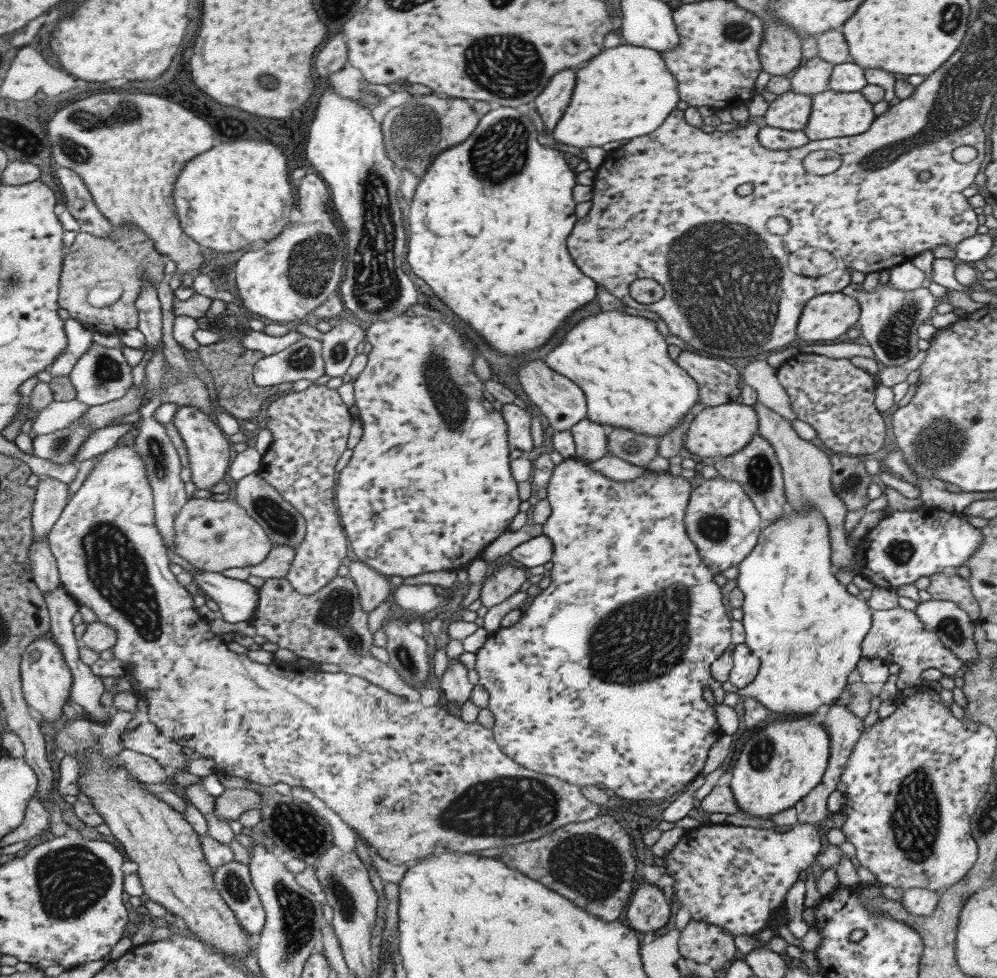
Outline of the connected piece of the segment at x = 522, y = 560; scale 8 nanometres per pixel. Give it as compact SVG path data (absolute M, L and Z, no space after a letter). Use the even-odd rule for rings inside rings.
M543 534L521 542L508 552L508 559L515 560L527 568L541 566L549 562L552 555L552 542Z

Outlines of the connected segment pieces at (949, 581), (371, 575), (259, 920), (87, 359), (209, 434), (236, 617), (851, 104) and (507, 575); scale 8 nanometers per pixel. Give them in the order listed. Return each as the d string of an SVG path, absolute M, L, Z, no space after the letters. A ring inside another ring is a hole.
M936 573L929 577L929 586L926 591L932 600L953 602L967 614L969 621L972 623L977 621L980 614L979 608L964 578L958 575L945 576L945 574Z
M360 560L350 561L347 567L351 581L357 587L359 607L370 614L377 605L383 603L392 593L390 582Z
M231 860L212 870L215 887L238 917L239 924L251 935L263 926L265 915L250 883L248 866Z
M93 343L89 350L79 358L69 375L75 385L77 399L89 405L89 407L93 407L115 402L115 400L123 398L128 393L128 390L133 386L131 368L127 364L123 352L117 347L108 348Z
M194 405L178 407L173 422L179 429L183 440L187 443L190 456L191 480L199 490L208 490L225 476L225 468L229 464L229 444L221 430Z
M198 570L189 574L195 579L196 589L215 602L219 618L227 623L249 622L257 607L257 589L220 573Z
M829 89L811 97L810 114L803 134L809 141L856 136L866 132L876 118L872 105L860 92L834 92Z
M509 563L499 565L497 569L485 578L480 595L481 607L489 609L501 601L506 600L507 596L519 591L519 587L526 581L523 570L518 569Z

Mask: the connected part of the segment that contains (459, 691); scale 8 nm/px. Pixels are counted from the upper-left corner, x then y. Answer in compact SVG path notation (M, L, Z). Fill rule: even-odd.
M448 659L449 664L439 680L439 688L443 694L442 702L460 706L468 698L472 685L469 682L469 671L455 659Z

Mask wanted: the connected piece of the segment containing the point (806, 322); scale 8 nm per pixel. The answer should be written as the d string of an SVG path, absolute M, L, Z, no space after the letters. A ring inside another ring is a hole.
M841 292L818 294L799 312L796 336L805 342L833 340L858 322L858 302Z

